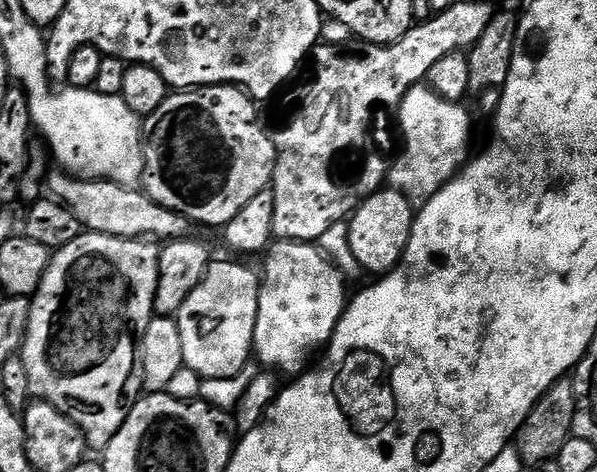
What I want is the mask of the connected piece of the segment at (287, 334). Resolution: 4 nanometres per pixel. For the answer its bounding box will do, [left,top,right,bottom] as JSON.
[254,240,348,376]

